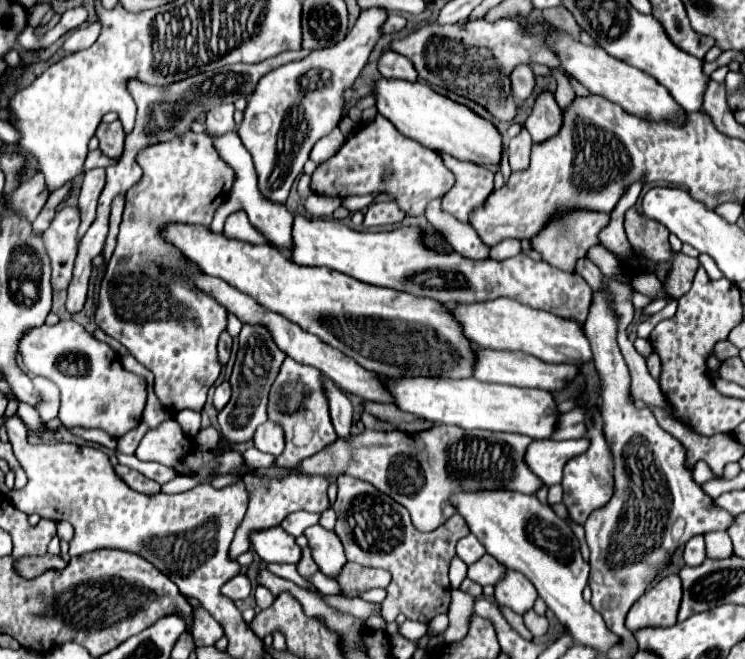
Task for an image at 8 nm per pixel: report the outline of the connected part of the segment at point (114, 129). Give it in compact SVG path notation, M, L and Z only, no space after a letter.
M121 120L119 122L111 122L111 124L99 124L97 134L99 138L99 150L109 156L109 158L117 158L123 154L123 142L125 142L125 132L121 128Z

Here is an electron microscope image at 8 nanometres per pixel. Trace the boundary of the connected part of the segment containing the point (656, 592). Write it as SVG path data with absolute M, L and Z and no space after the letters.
M677 574L661 578L631 606L625 626L631 632L635 632L637 628L673 626L677 622L681 594L683 586Z

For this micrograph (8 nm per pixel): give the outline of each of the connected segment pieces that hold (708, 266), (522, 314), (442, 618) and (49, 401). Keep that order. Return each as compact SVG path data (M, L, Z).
M701 254L701 256L699 256L699 262L701 262L701 266L707 270L707 274L709 274L711 278L721 278L721 276L723 276L723 274L719 272L717 264L715 264L707 254Z
M497 298L481 304L447 304L455 318L461 322L465 336L481 348L497 348L497 350L521 350L525 354L537 356L545 362L567 362L567 364L585 364L593 360L589 338L579 328L577 322L553 316L545 310L535 310L525 304L519 304L511 298Z
M447 614L436 615L428 624L427 633L431 637L437 636L441 632L444 632L449 624Z
M39 376L33 380L33 384L35 384L37 392L41 394L41 402L37 404L35 410L39 412L41 420L47 422L47 420L53 418L53 414L57 414L57 408L59 408L59 390L51 382L47 382L47 380L39 378Z

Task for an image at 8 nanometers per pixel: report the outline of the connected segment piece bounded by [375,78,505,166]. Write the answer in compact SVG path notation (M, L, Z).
M381 78L375 86L375 94L377 94L379 114L391 120L403 136L435 152L449 154L461 162L471 162L477 166L499 166L501 164L501 156L505 150L501 132L491 120L479 116L469 106L453 102L451 98L437 94L425 84L405 82L405 80Z

